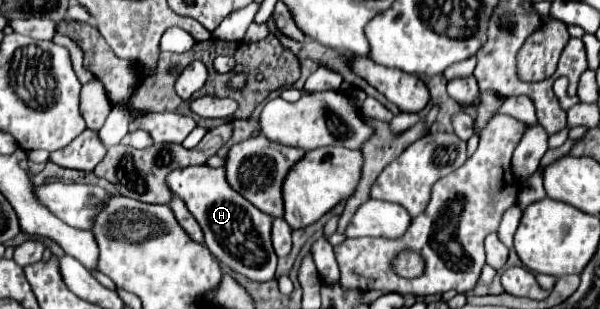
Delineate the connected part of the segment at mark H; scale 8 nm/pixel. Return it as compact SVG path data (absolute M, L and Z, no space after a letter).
M208 164L178 168L168 174L170 190L182 198L188 210L194 214L204 230L204 244L210 248L212 256L228 266L232 272L242 274L256 282L266 282L274 278L276 254L272 248L270 232L274 218L250 204L242 194L238 194L226 180L224 168L212 168Z

